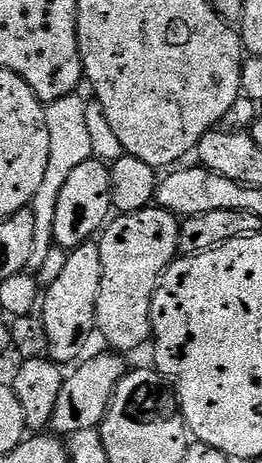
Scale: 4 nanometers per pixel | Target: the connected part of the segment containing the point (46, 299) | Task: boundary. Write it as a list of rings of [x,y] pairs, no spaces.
[[[91,239],[80,247],[71,249],[67,255],[64,271],[57,276],[56,281],[44,289],[40,297],[40,316],[44,323],[44,331],[48,335],[48,356],[51,361],[57,361],[59,365],[69,366],[69,361],[77,362],[83,356],[86,349],[86,340],[95,336],[96,326],[96,295],[100,295],[100,247],[97,240]]]

